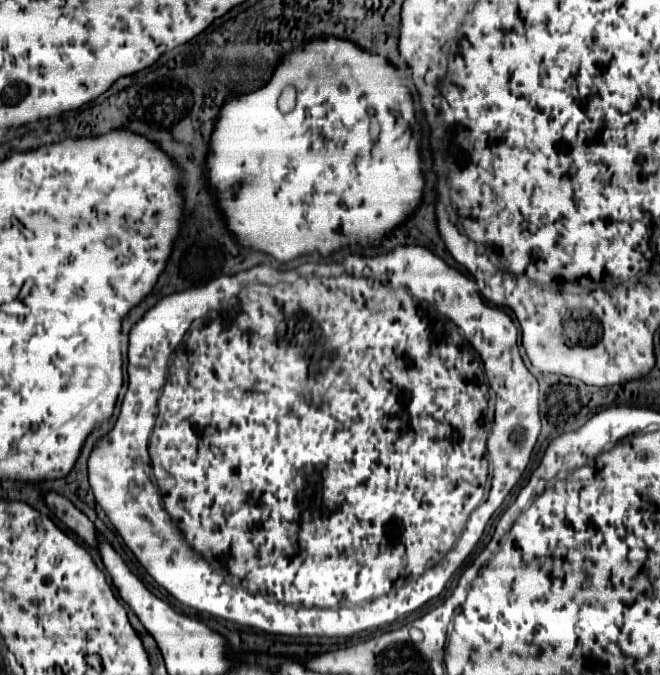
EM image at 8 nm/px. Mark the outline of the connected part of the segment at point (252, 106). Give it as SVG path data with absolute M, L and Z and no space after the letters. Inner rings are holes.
M328 37L328 39L318 39L318 41L312 41L312 43L304 45L304 47L294 49L290 55L286 55L280 61L280 65L276 67L272 79L262 89L258 89L254 93L248 93L248 95L240 95L240 97L230 97L224 103L220 119L218 119L214 129L216 131L212 133L212 143L210 143L212 151L210 151L208 159L206 159L206 165L208 165L210 183L216 187L218 197L220 197L218 205L226 213L228 229L236 235L236 239L242 245L266 251L268 255L272 255L274 259L278 259L282 263L286 263L286 261L290 261L290 259L294 259L298 255L314 253L314 251L320 251L322 255L330 255L332 251L340 249L342 245L350 245L350 243L360 243L360 245L370 243L370 245L374 245L392 227L400 225L420 205L424 179L422 179L420 155L418 155L418 137L420 137L420 133L418 133L418 127L414 123L414 103L412 103L410 89L400 81L396 69L390 63L362 51L362 47L356 47L354 43ZM288 85L292 85L296 89L296 95L298 95L296 97L296 107L290 113L280 113L278 97L282 95L282 91Z

